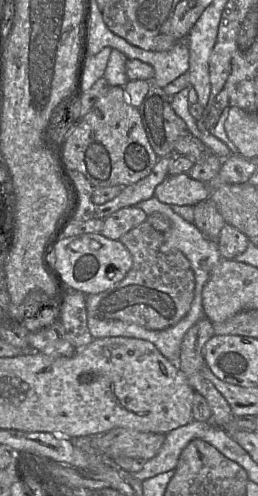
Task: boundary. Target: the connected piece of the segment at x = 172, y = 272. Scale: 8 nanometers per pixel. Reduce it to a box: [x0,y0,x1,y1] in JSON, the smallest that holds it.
[86,222,195,330]

